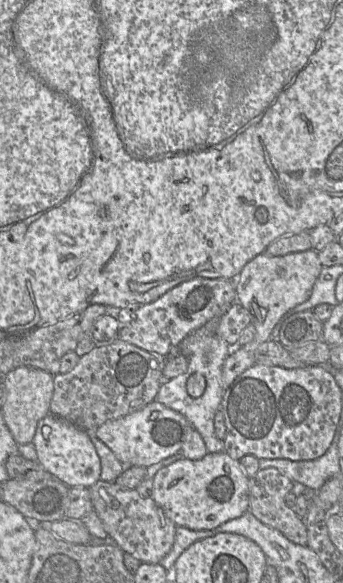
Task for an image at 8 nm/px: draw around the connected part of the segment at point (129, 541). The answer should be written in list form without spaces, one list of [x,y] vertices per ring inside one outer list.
[[[99,480],[89,488],[90,497],[103,528],[115,544],[141,563],[159,564],[171,550],[176,525],[152,498],[143,498],[136,489],[125,489],[115,482]]]

